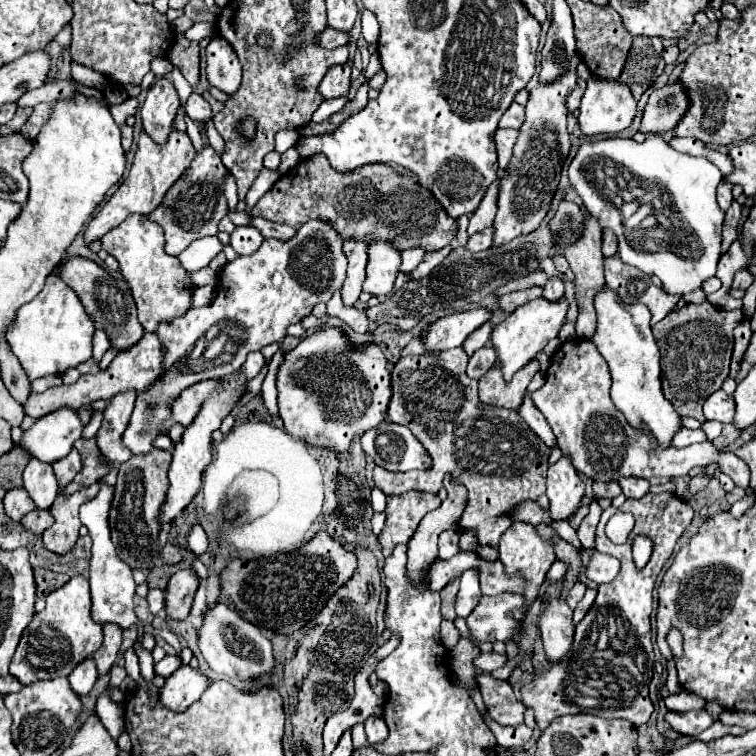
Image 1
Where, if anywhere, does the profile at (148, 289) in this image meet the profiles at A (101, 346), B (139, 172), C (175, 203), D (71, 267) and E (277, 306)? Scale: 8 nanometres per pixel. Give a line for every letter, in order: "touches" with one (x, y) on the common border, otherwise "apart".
A: apart
B: touches (123, 221)
C: touches (163, 236)
D: touches (133, 301)
E: touches (170, 319)

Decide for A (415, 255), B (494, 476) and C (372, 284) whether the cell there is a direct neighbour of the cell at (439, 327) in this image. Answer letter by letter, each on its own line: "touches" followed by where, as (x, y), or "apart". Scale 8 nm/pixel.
A: apart
B: touches (439, 350)
C: apart

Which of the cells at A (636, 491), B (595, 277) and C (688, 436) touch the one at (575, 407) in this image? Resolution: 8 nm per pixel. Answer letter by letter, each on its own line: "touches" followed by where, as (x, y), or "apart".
A: touches (632, 476)
B: touches (582, 338)
C: touches (690, 445)

